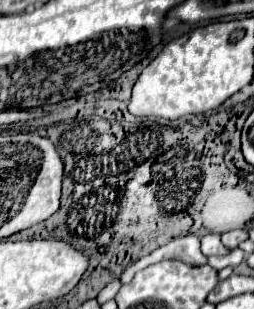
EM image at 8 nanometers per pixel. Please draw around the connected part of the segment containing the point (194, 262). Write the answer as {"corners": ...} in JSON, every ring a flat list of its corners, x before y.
{"corners":[[188,235,188,237,180,237,180,239,174,239,170,243,166,243,164,247,152,251,150,255,138,259,136,263,132,263,120,277,122,285,130,283,134,273,144,269,146,265,152,265,152,263,158,263,162,259,178,259,182,263,188,263,192,267,200,267,200,265,206,265,206,257,202,255,200,251,200,239,194,237,194,235]]}

